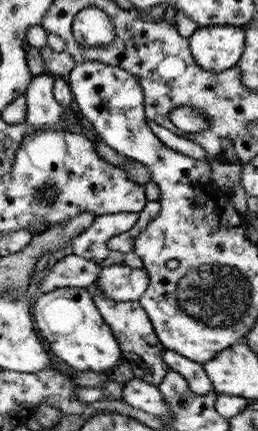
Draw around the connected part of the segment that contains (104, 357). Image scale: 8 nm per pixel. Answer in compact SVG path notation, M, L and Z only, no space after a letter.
M70 287L44 293L33 303L33 311L35 324L48 348L74 370L106 372L124 360L122 347L115 333L103 319L88 289Z

